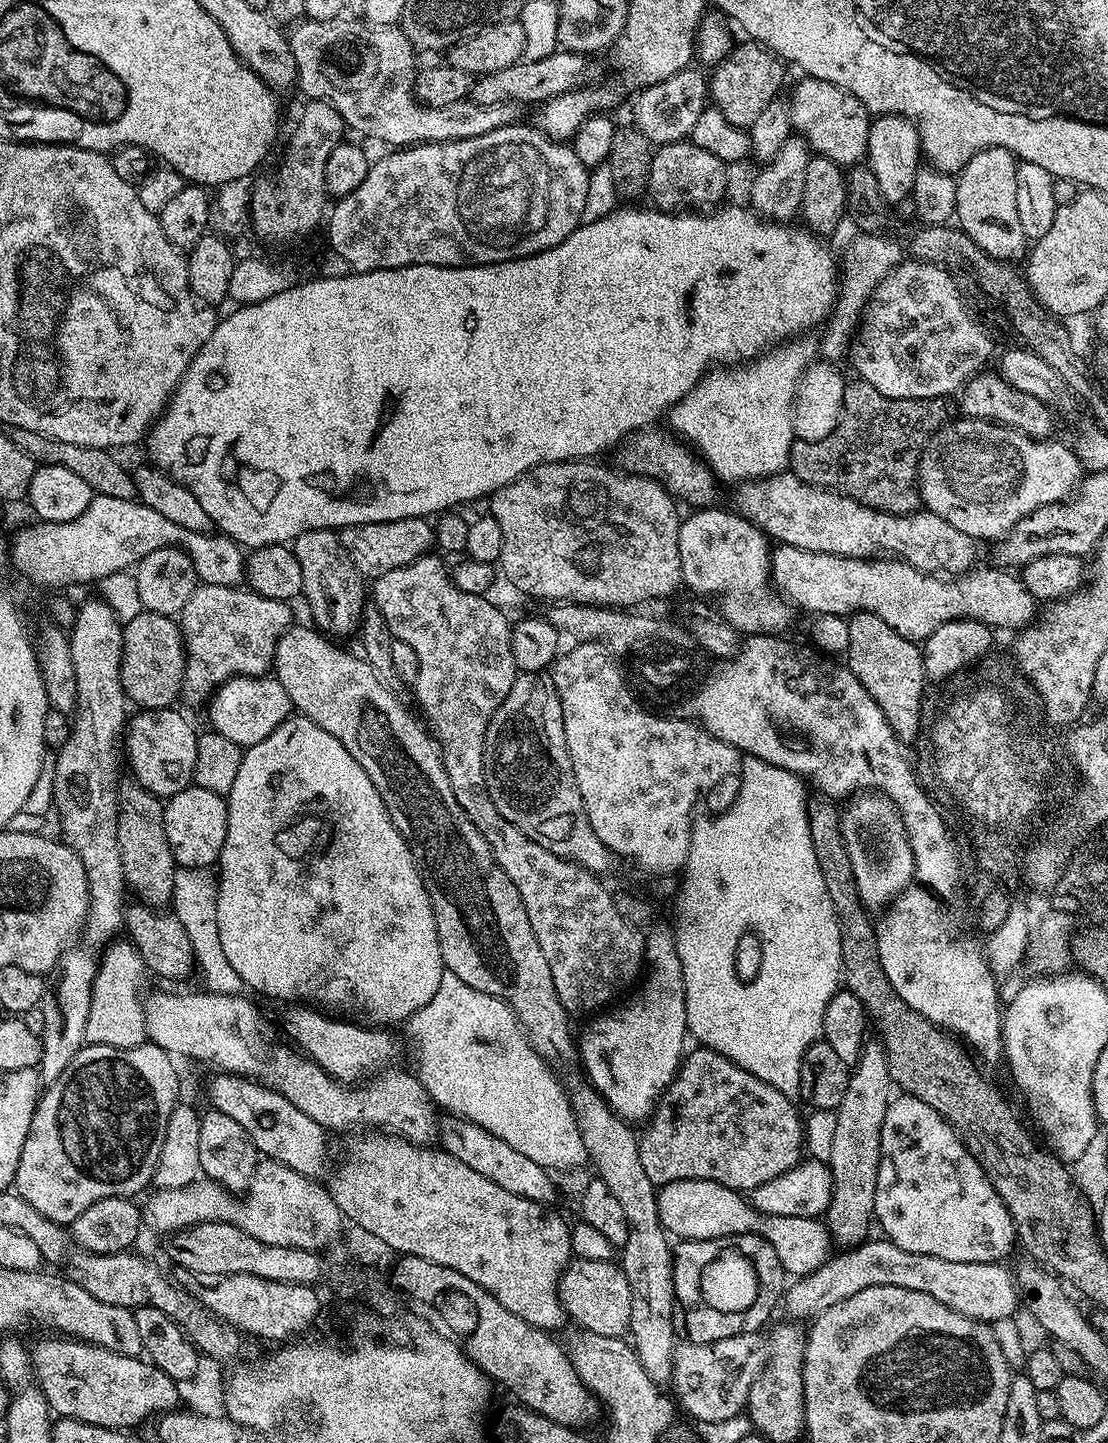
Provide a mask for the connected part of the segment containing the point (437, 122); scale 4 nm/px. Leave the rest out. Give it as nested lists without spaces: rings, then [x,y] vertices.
[[[363,18],[355,20],[331,20],[330,22],[322,22],[321,20],[305,19],[303,22],[297,23],[293,32],[290,32],[288,46],[294,54],[294,66],[296,67],[296,84],[305,92],[308,100],[321,100],[330,106],[334,106],[334,110],[338,110],[338,114],[342,114],[345,125],[349,129],[352,128],[356,132],[361,132],[364,136],[369,136],[372,140],[381,140],[384,144],[392,144],[388,146],[411,146],[414,144],[443,144],[445,140],[465,140],[466,138],[478,138],[482,134],[490,134],[490,130],[498,130],[507,124],[517,123],[521,119],[521,105],[507,104],[506,102],[498,102],[494,106],[478,106],[478,102],[474,102],[471,98],[462,102],[453,102],[450,106],[438,106],[437,108],[428,108],[416,99],[416,74],[418,71],[418,63],[416,64],[417,53],[412,47],[412,43],[406,38],[404,31],[394,24],[370,24]]]

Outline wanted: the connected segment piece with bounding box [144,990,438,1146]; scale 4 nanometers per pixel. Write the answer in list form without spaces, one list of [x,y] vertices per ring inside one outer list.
[[[207,990],[199,991],[188,992],[185,996],[175,996],[172,992],[156,992],[152,997],[149,995],[144,1001],[147,1039],[173,1057],[189,1056],[190,1059],[201,1060],[204,1064],[213,1064],[213,1069],[246,1076],[249,1080],[263,1084],[265,1088],[274,1089],[278,1094],[282,1094],[282,1098],[290,1098],[290,1102],[294,1102],[294,1106],[298,1106],[298,1110],[302,1110],[306,1118],[314,1118],[314,1122],[318,1122],[326,1130],[364,1128],[363,1130],[398,1134],[411,1144],[432,1146],[437,1143],[438,1108],[432,1102],[432,1095],[422,1086],[419,1075],[412,1073],[411,1076],[408,1072],[388,1070],[383,1073],[382,1078],[361,1083],[359,1086],[345,1086],[295,1047],[287,1043],[276,1044],[271,1030],[268,1029],[267,1018],[260,1016],[259,1006],[254,1001],[247,1000],[244,994],[231,996]]]

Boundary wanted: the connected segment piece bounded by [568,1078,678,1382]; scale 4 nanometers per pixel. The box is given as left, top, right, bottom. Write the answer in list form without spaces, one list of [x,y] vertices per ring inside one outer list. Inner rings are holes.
[[[580,1078],[576,1085],[568,1088],[568,1101],[572,1103],[582,1142],[588,1150],[588,1160],[596,1167],[595,1175],[610,1186],[610,1194],[618,1198],[622,1214],[626,1214],[628,1241],[622,1246],[622,1267],[630,1282],[630,1343],[638,1354],[640,1365],[652,1380],[671,1381],[672,1355],[678,1347],[678,1329],[674,1319],[676,1291],[672,1277],[674,1248],[671,1243],[668,1245],[669,1233],[660,1222],[657,1185],[652,1184],[650,1178],[646,1178],[646,1170],[642,1170],[637,1133],[632,1133],[633,1127],[613,1112],[587,1079]]]

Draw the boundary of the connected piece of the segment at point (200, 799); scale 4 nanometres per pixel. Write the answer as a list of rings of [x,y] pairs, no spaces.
[[[195,786],[182,789],[178,794],[167,797],[164,806],[166,842],[170,842],[170,854],[174,854],[181,868],[212,868],[220,859],[220,851],[226,842],[228,825],[228,802],[225,797],[214,794],[214,790],[202,790]]]

